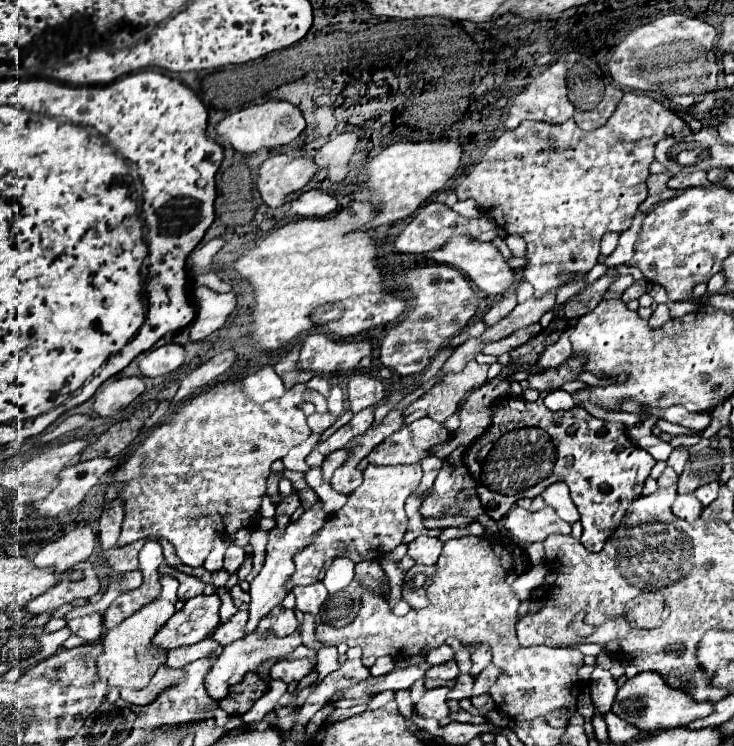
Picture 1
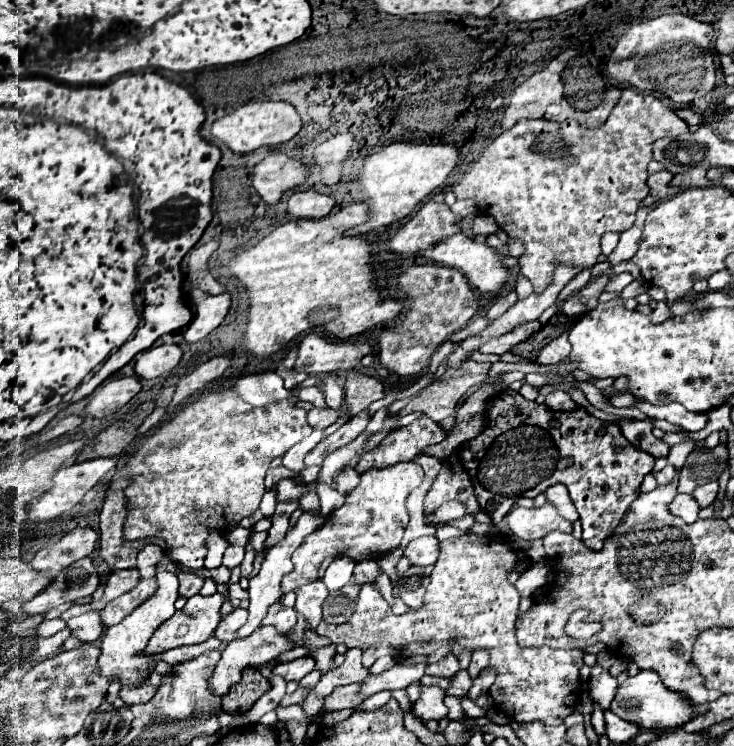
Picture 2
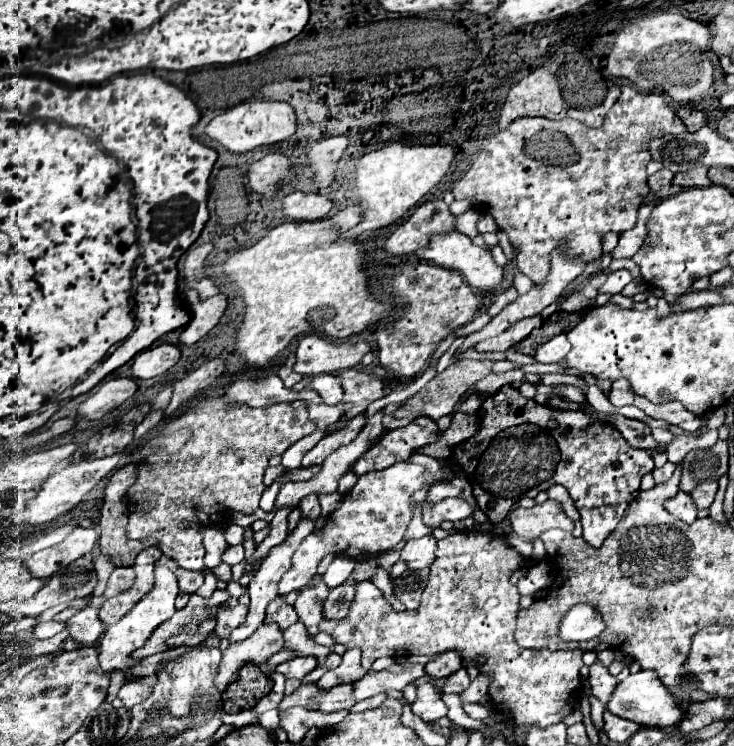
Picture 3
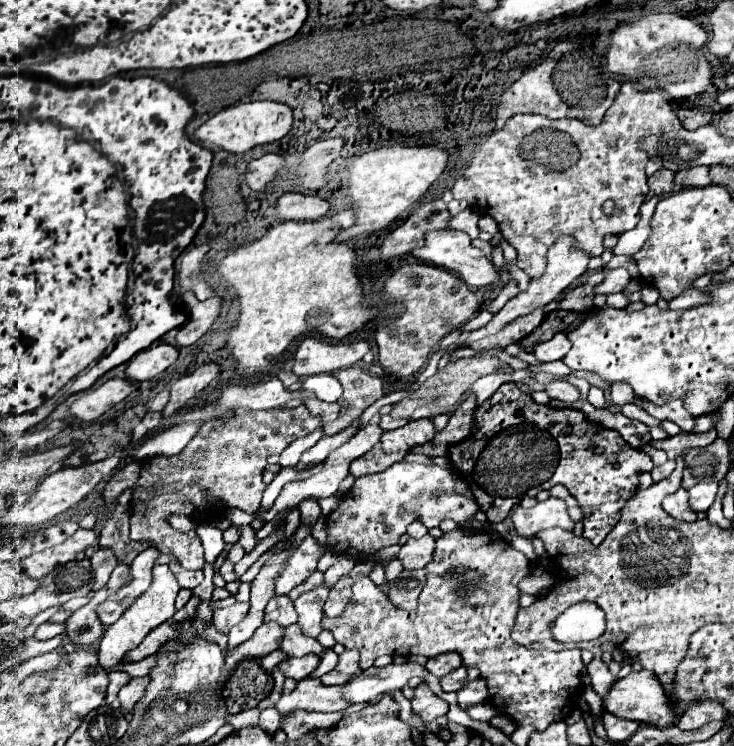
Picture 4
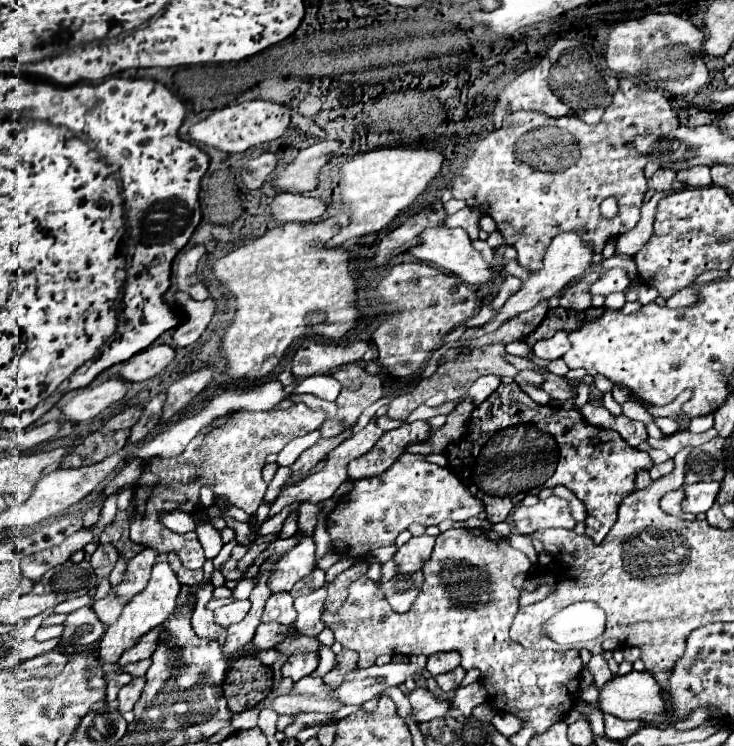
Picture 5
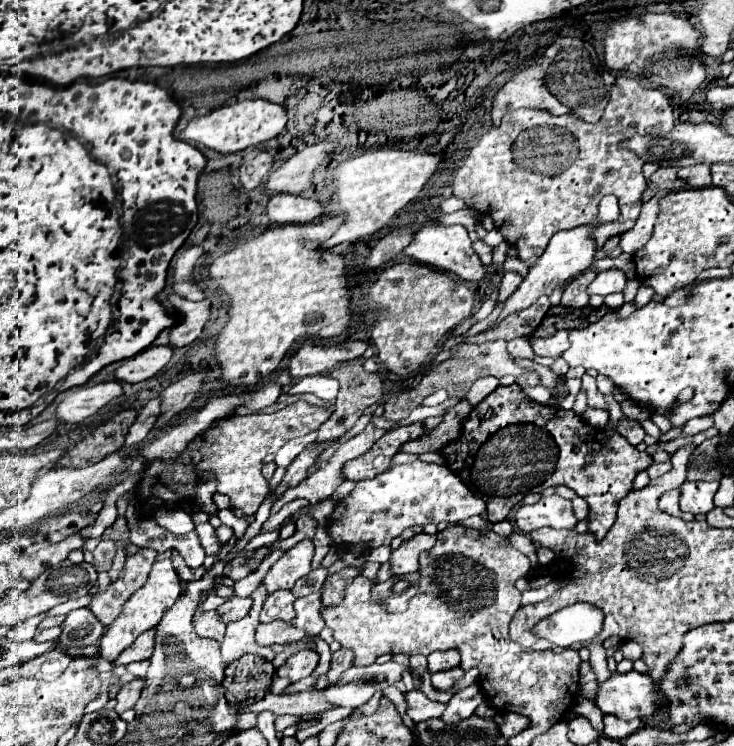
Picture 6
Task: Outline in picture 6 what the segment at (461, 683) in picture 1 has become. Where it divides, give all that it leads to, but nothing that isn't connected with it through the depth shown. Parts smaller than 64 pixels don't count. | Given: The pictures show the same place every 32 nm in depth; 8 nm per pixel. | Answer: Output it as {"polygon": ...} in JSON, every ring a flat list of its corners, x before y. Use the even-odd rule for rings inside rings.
{"polygon":[[452,668,452,670,444,670,444,672,436,672,436,674,432,674,432,684,438,690,450,690,462,676,464,676,462,668]]}

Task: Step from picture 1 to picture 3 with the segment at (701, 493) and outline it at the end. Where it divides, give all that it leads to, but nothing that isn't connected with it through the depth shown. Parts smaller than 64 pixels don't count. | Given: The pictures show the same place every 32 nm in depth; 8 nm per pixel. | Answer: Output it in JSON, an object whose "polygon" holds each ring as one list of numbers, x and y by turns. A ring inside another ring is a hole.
{"polygon":[[702,482,690,492,690,496,696,502,696,506,704,510,704,508,710,508,710,504,714,502,716,490,718,490,718,482]]}

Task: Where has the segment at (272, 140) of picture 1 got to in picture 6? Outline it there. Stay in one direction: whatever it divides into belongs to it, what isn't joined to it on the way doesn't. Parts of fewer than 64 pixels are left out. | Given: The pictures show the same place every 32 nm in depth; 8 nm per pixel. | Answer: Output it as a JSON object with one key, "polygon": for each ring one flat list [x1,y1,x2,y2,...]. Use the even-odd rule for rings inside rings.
{"polygon":[[242,100,236,104,226,104,222,108,216,108,206,116,194,118,188,124,188,128,182,132,182,140,190,144,204,144,218,152,230,154,230,152,240,152,248,146,258,146,266,140,280,136,286,128,286,122,288,114,286,108,282,108,280,104,272,104,268,100]]}

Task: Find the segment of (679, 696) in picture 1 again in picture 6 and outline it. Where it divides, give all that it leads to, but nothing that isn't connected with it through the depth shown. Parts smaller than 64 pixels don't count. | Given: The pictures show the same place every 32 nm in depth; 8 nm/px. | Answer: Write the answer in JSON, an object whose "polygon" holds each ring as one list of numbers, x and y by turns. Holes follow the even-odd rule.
{"polygon":[[636,670,628,674,614,672,604,684,600,684,596,706,604,714,614,714,622,720,648,718,660,708,656,690,658,686,648,674]]}

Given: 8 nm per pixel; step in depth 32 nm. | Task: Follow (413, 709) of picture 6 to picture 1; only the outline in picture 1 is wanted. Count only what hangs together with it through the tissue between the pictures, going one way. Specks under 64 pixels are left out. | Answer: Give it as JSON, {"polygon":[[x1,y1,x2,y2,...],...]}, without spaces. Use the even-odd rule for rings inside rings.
{"polygon":[[434,688,434,690,426,690,426,694,422,696,422,700,416,704,416,710,422,718,434,718,434,720,442,720,450,714,450,708,446,704,446,694,450,688]]}

